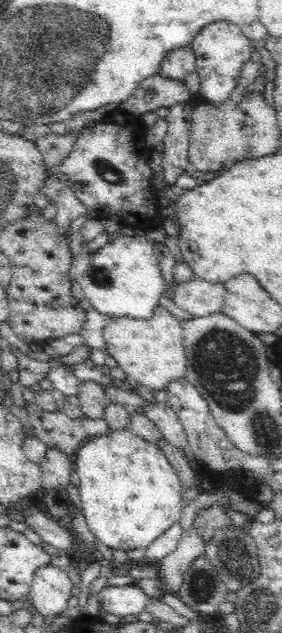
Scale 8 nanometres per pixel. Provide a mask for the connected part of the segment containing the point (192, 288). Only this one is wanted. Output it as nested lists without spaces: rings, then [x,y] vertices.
[[[194,276],[190,281],[177,284],[172,291],[176,307],[194,317],[206,317],[221,312],[226,288],[224,284],[209,282]]]

